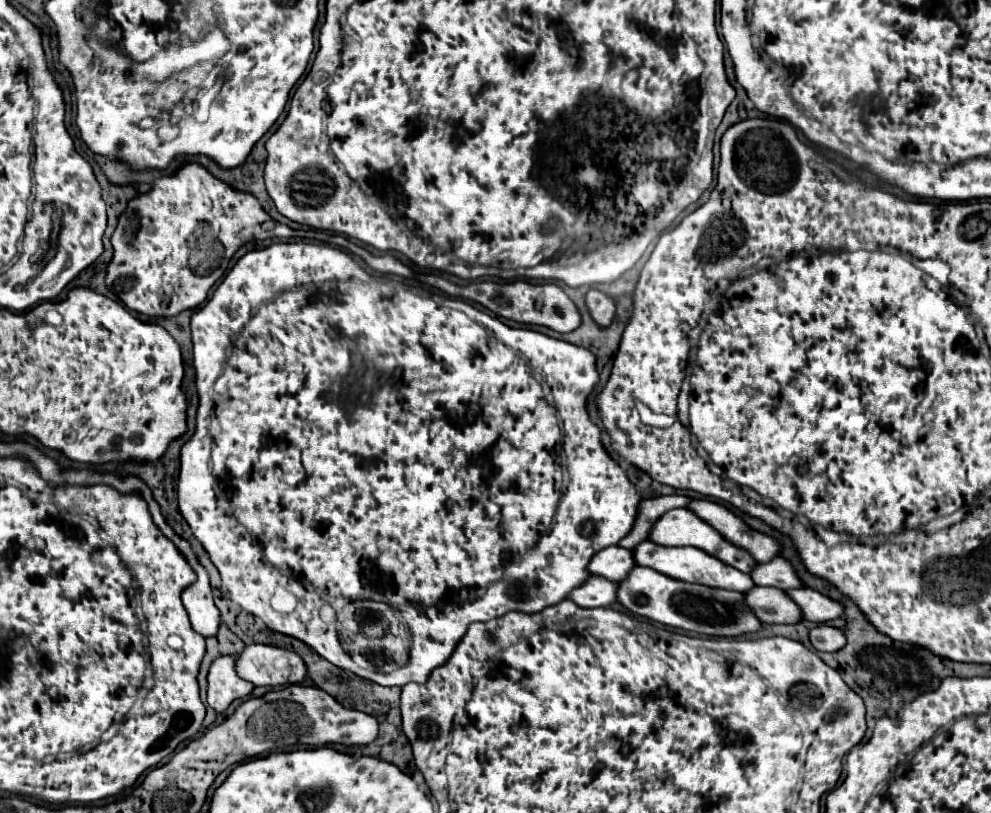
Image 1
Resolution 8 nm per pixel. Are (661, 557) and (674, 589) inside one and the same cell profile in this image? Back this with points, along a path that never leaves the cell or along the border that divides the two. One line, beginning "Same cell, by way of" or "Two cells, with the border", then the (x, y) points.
Two cells, with the border (637, 566), (653, 568), (655, 571), (662, 572), (663, 575), (670, 576), (671, 579), (745, 593)

